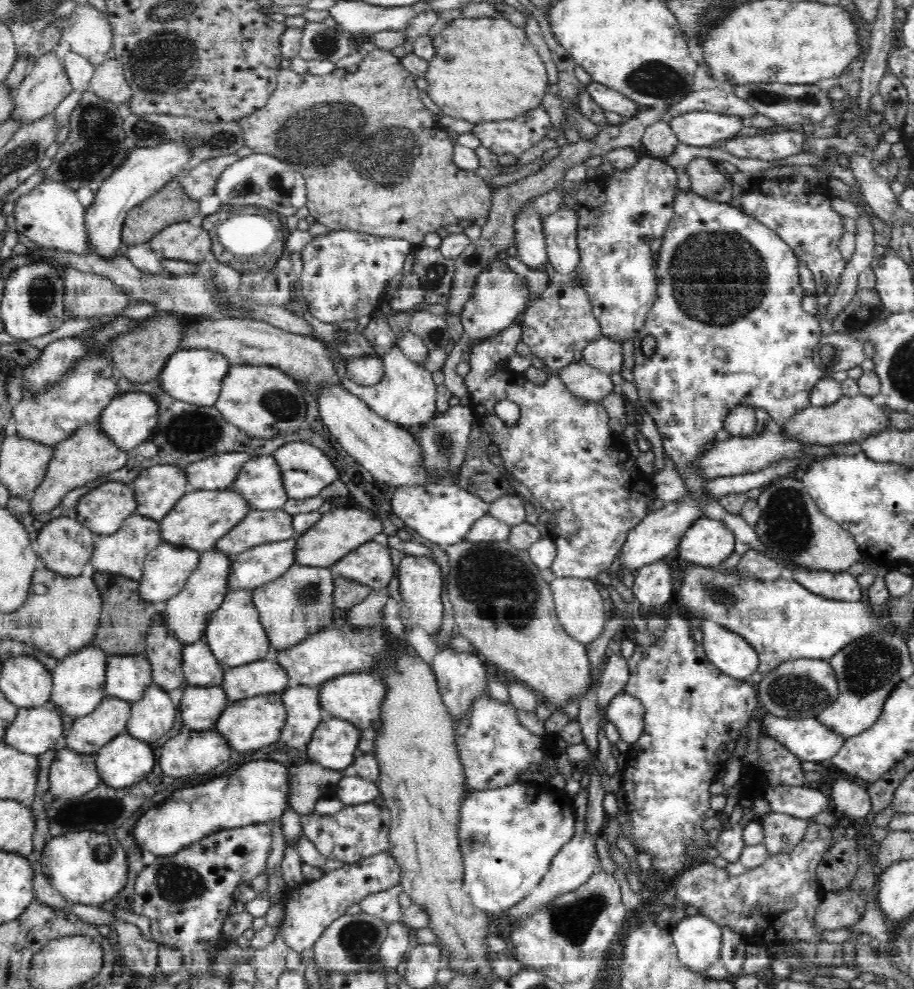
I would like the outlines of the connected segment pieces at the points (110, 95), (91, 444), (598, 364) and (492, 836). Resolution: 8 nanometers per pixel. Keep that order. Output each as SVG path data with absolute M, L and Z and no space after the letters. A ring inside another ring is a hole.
M108 58L94 69L89 90L100 98L109 99L110 102L128 102L131 97L131 88L124 75L124 68L120 61Z
M98 419L86 423L82 427L78 427L72 435L69 435L62 442L58 442L54 447L54 458L48 465L47 473L40 486L38 486L38 489L34 491L34 494L30 498L29 512L31 512L32 516L40 516L40 514L56 508L58 502L64 496L68 495L68 492L76 488L81 488L92 482L92 480L108 474L108 472L114 472L122 468L128 460L127 451L123 450L102 429L102 425L100 425Z
M602 336L600 342L592 342L592 346L584 350L582 361L609 375L620 372L624 364L622 346L611 338Z
M516 781L508 786L468 793L459 817L459 847L464 863L463 890L470 895L474 906L488 913L508 910L528 897L543 880L552 859L573 838L577 820L572 797L566 792L550 788L550 783L522 786Z

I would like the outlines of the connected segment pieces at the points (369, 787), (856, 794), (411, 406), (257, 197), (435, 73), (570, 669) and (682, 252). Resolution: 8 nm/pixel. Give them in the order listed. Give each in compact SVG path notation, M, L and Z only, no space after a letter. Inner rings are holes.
M344 776L335 788L335 796L345 805L372 802L380 796L377 783L364 780L360 776Z
M838 778L826 786L829 797L834 800L835 810L843 820L862 819L870 812L872 803L867 789L848 779Z
M394 346L384 357L383 363L385 368L384 376L380 382L372 386L360 386L348 378L345 364L341 359L333 357L336 361L334 368L338 377L340 377L341 385L348 392L361 398L366 405L369 406L376 414L384 417L390 422L394 422L404 429L410 430L416 434L418 430L428 421L431 421L438 415L436 406L437 386L432 379L432 373L428 372L422 365L409 360L398 346Z
M264 153L240 157L234 165L224 170L212 192L222 205L267 208L278 212L279 216L290 216L286 220L296 219L297 211L306 207L308 202L305 178L291 164Z
M472 18L472 19L457 19L453 20L450 24L447 24L438 34L433 37L433 45L435 48L434 56L432 60L429 60L428 72L425 74L427 80L427 94L434 101L434 104L442 110L443 114L452 116L452 118L464 119L468 122L483 123L494 121L506 121L511 118L516 118L521 114L524 114L527 110L537 108L542 102L542 97L548 88L548 70L544 65L544 61L534 44L528 39L526 31L515 25L515 23L508 22L504 18Z
M464 540L454 545L445 545L444 552L446 553L450 568L450 574L448 574L446 583L444 583L444 592L447 593L448 598L452 603L453 615L459 631L473 642L477 654L484 660L489 660L493 664L496 664L499 668L502 668L502 670L510 672L514 678L522 680L524 684L528 684L530 688L534 688L534 690L540 692L542 696L546 696L546 700L548 700L550 704L566 704L566 702L572 700L572 698L578 700L580 694L585 694L586 697L591 692L591 688L593 688L591 685L595 684L595 680L594 673L592 673L590 657L587 654L587 647L586 645L581 644L581 642L578 642L575 638L572 638L559 623L559 618L555 611L552 589L550 588L550 585L542 579L539 574L539 567L535 566L534 562L531 562L526 550L520 550L515 546L512 546L507 540L477 543Z
M681 191L675 198L674 218L663 235L663 244L659 251L660 258L656 262L657 292L652 308L648 313L645 325L633 338L636 357L632 374L634 385L637 388L638 402L644 410L653 418L656 428L660 433L665 454L676 465L687 465L697 452L704 450L704 446L716 441L716 435L724 428L724 418L728 412L736 406L746 405L754 408L764 408L770 418L782 426L785 420L802 407L810 406L809 391L817 382L820 382L825 372L815 365L815 347L821 340L821 329L816 320L816 315L807 313L802 309L802 298L808 292L804 292L799 282L797 257L793 251L778 237L776 232L768 226L761 224L758 220L747 216L738 208L720 202L708 201L708 199L693 193L692 191ZM646 336L653 336L658 342L657 352L652 357L643 354L641 342Z

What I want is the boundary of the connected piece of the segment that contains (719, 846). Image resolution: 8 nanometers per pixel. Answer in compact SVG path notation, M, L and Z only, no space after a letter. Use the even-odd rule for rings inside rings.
M751 806L749 813L737 817L737 824L721 832L720 836L718 836L717 840L712 844L712 846L718 850L720 857L730 862L739 860L739 856L742 854L743 848L746 845L743 839L744 828L750 821L756 818L757 814L753 806Z

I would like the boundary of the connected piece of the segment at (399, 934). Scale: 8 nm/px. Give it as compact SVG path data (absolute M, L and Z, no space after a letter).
M400 922L388 923L387 937L379 948L380 967L396 971L398 965L403 961L403 957L408 955L410 946L410 936L408 927Z

